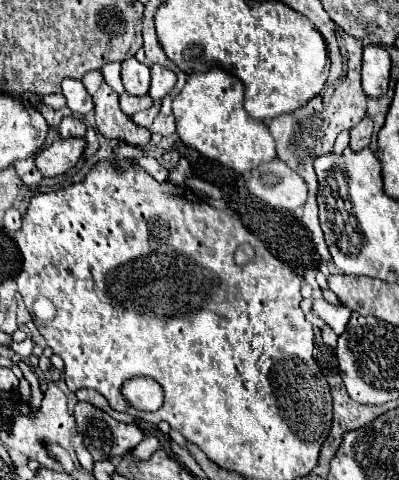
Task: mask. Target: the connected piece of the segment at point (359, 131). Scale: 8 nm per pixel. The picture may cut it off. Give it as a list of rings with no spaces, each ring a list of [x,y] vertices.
[[[363,118],[355,128],[351,128],[349,148],[353,152],[359,152],[359,150],[367,148],[369,142],[371,142],[371,132],[373,132],[373,122],[369,118]]]

